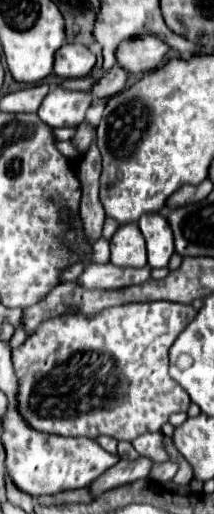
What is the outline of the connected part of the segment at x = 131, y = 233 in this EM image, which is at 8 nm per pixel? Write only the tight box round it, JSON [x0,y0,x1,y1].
[110,223,146,267]

